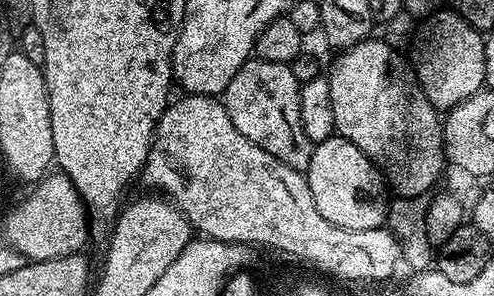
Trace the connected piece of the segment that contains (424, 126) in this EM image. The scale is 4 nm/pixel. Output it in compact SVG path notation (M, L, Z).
M365 39L357 45L337 52L326 76L330 87L330 103L334 107L335 132L358 147L386 174L387 180L401 197L423 197L440 177L440 168L446 165L442 117L426 99L416 81L409 62L393 51L383 40Z

